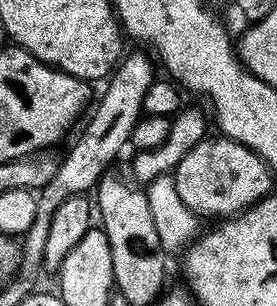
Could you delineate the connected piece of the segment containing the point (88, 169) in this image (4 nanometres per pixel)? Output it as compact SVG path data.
M123 66L115 71L114 76L107 79L108 87L105 88L104 95L101 96L100 103L97 104L96 111L93 112L92 119L84 130L84 135L77 140L76 147L65 156L64 160L62 158L57 163L54 176L37 195L34 222L22 235L20 242L21 269L32 280L37 279L36 276L43 267L46 239L56 209L74 194L89 193L107 173L111 167L108 165L119 156L120 149L131 143L134 124L137 118L141 117L144 108L146 78L140 75L138 67Z

